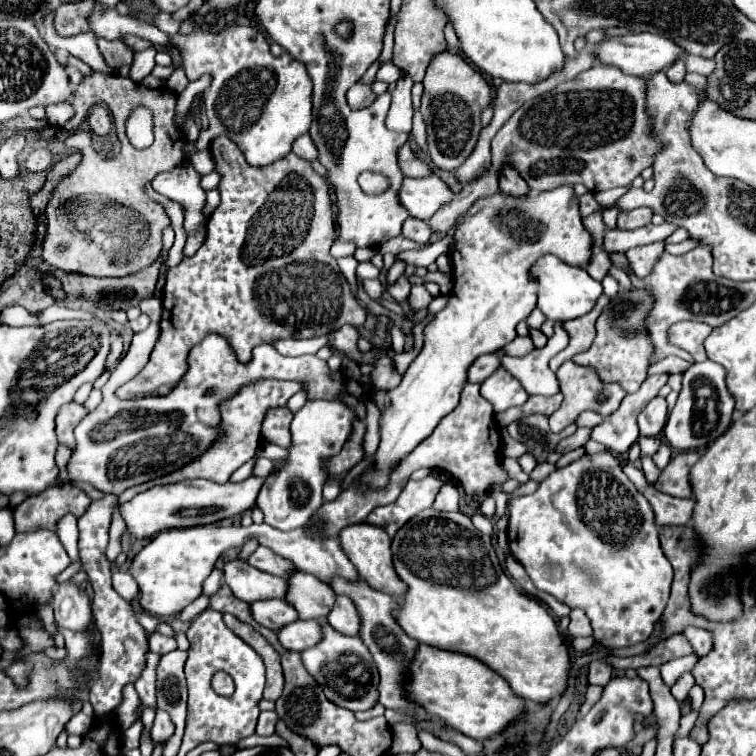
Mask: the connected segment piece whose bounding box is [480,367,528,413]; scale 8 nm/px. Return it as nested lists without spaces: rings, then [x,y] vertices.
[[[502,367],[482,383],[480,393],[484,399],[492,403],[496,413],[506,411],[508,407],[514,407],[514,405],[522,405],[528,399],[528,393],[520,385],[520,381],[516,381],[516,377],[512,377]]]

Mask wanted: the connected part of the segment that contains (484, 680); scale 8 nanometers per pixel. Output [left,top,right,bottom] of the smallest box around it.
[406,645,526,741]

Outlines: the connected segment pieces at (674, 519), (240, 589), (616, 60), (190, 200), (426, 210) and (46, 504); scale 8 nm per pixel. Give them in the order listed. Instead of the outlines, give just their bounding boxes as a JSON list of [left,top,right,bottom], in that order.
[[624,465,694,525],[224,561,288,603],[594,33,684,77],[152,163,206,236],[400,175,454,221],[15,483,90,533]]

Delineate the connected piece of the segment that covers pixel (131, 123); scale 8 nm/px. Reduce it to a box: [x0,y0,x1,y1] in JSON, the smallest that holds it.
[126,107,154,149]

